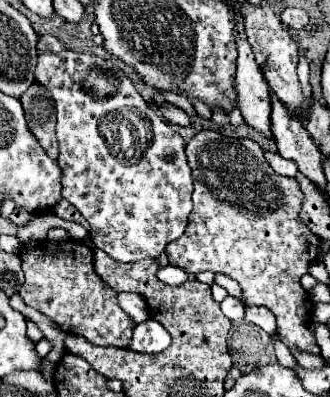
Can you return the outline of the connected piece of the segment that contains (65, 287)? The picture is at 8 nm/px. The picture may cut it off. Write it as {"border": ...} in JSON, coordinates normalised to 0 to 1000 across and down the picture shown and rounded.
{"border":[[[203,605],[203,610],[82,610],[58,625],[64,645],[64,680],[76,685],[76,715],[58,730],[58,746],[70,761],[124,791],[136,791],[148,806],[161,806],[197,841],[252,841],[276,866],[288,872],[342,872],[342,877],[379,877],[397,856],[403,821],[391,811],[391,796],[367,781],[355,766],[355,736],[336,730],[282,680],[282,630],[239,610],[239,605]]]}

